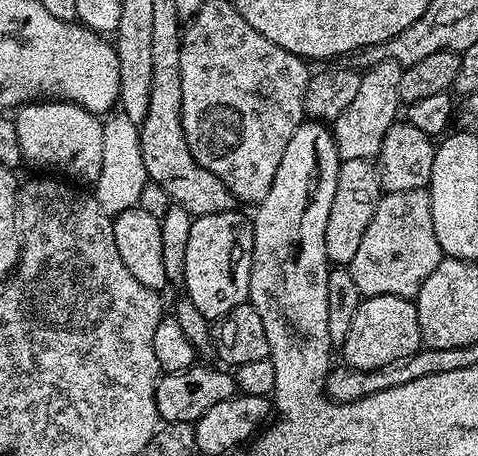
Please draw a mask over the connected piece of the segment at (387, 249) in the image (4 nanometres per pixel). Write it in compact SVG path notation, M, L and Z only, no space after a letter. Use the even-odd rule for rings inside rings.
M422 188L385 192L381 196L370 227L366 227L366 235L362 235L362 244L346 268L361 298L398 295L412 299L426 275L430 275L441 260L438 239L434 236L434 215L430 215L430 195L427 188Z

